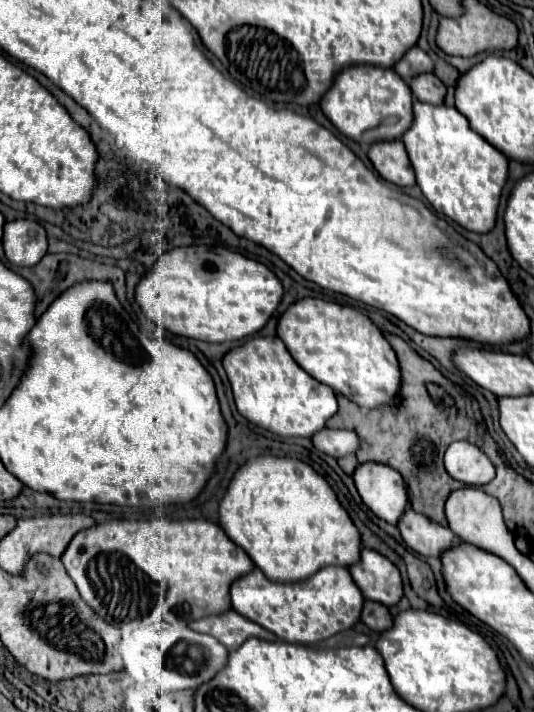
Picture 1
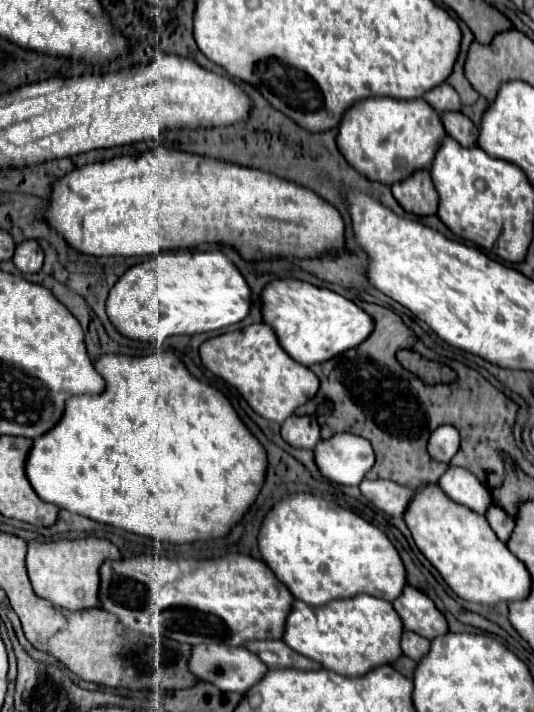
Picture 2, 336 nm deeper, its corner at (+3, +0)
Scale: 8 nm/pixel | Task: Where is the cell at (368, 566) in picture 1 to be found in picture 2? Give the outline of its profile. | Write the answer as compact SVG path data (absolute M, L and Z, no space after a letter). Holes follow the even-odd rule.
M405 584L401 596L393 602L393 608L407 630L417 632L427 640L433 640L435 636L447 632L447 622L443 614L425 594L421 594L417 588L409 584Z

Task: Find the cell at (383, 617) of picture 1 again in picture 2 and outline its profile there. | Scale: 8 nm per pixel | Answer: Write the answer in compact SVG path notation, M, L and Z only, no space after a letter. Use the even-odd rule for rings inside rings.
M403 630L403 634L401 634L401 650L405 656L409 656L413 660L419 660L419 656L423 656L423 652L427 652L427 644L429 644L427 638L417 636L411 630Z

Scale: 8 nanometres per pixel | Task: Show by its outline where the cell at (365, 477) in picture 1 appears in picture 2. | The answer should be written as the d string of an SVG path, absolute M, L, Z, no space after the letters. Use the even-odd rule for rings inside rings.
M343 432L319 442L319 448L315 448L315 462L329 480L345 486L359 486L375 464L375 452L369 440Z

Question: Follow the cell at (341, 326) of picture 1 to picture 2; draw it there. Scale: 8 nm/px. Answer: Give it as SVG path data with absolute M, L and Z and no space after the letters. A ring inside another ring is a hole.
M273 280L261 294L263 300L263 320L273 328L283 350L303 366L313 366L327 362L349 348L357 348L373 332L373 320L351 300L331 292L327 288L317 288L301 280Z

